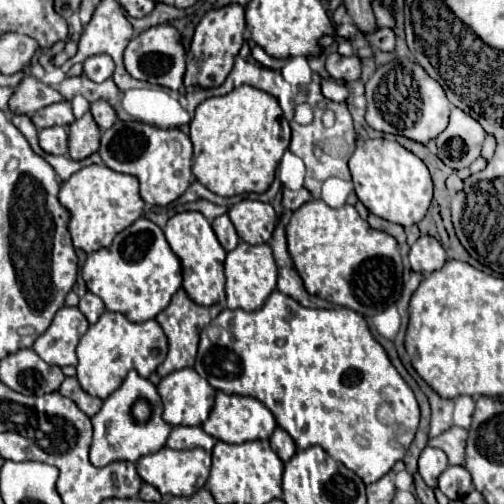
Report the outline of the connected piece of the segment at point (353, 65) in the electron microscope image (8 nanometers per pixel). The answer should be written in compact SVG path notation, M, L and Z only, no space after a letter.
M333 52L333 54L327 56L325 68L327 68L327 72L329 72L331 78L335 78L335 80L345 80L345 82L357 80L359 74L361 74L359 58L355 58L355 56L345 58L345 56L337 54L337 52Z

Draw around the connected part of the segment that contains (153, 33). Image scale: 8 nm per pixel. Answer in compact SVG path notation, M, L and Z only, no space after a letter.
M157 24L157 26L147 28L139 36L135 36L125 48L125 68L137 80L145 80L157 86L179 90L183 84L183 74L185 74L183 34L171 24Z

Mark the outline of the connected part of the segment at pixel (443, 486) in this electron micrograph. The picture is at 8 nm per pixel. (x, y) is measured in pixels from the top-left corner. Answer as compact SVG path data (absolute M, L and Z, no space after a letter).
M447 466L447 470L439 476L439 490L449 500L463 500L473 490L469 472L463 466Z

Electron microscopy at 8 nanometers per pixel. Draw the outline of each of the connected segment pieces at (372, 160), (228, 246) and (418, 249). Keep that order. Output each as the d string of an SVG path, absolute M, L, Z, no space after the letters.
M367 140L365 146L355 148L349 170L357 198L379 218L401 224L405 228L417 224L429 210L433 198L433 182L421 158L409 152L395 140Z
M223 214L223 216L219 216L219 218L213 220L213 230L215 230L215 234L217 234L221 246L223 246L227 252L233 250L233 248L239 244L239 236L237 236L235 226L233 226L233 222L229 220L227 214Z
M421 236L411 246L409 262L415 272L435 272L447 262L447 256L433 236Z

